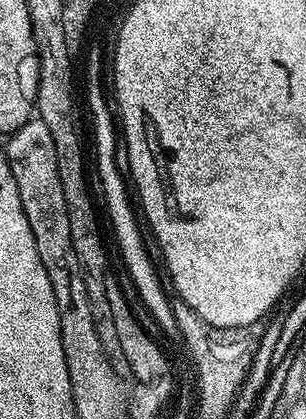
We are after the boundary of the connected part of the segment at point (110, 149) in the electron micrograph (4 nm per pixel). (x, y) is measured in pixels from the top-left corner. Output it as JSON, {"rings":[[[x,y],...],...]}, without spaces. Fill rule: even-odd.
{"rings":[[[97,89],[91,92],[89,100],[92,101],[92,108],[95,108],[95,112],[98,114],[96,120],[99,121],[99,147],[94,151],[94,155],[98,158],[98,170],[102,174],[102,195],[104,195],[105,202],[108,203],[108,216],[112,219],[112,228],[116,231],[116,240],[120,243],[120,252],[124,255],[124,264],[128,267],[127,279],[135,286],[136,292],[146,306],[146,310],[150,310],[154,322],[158,322],[160,332],[163,335],[175,337],[178,333],[178,322],[174,320],[174,310],[170,310],[169,296],[162,290],[161,273],[153,266],[150,252],[144,249],[144,240],[140,237],[140,228],[136,225],[136,216],[132,213],[132,204],[128,201],[128,192],[124,189],[124,180],[126,184],[125,173],[122,168],[122,173],[120,173],[120,168],[116,165],[118,128],[114,123],[113,109],[110,104],[110,109],[108,109],[105,98],[102,97],[102,94],[99,94]]]}

